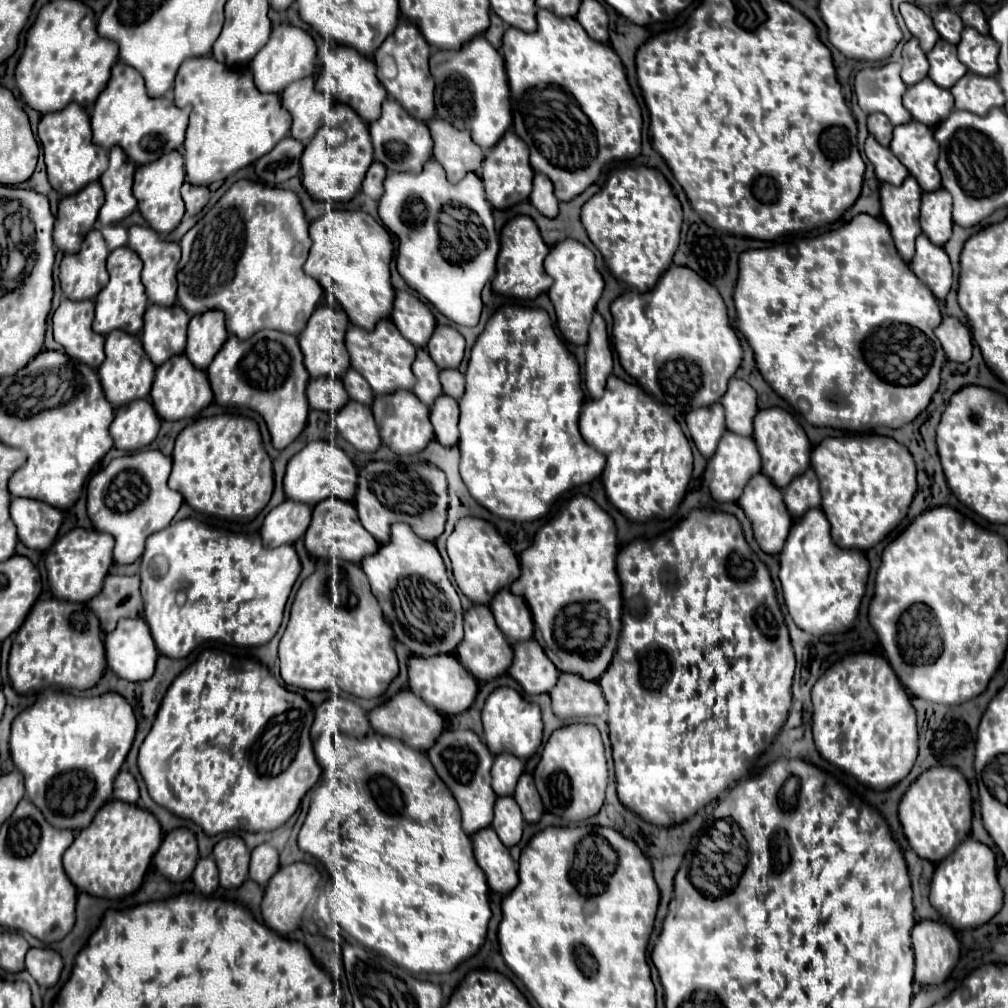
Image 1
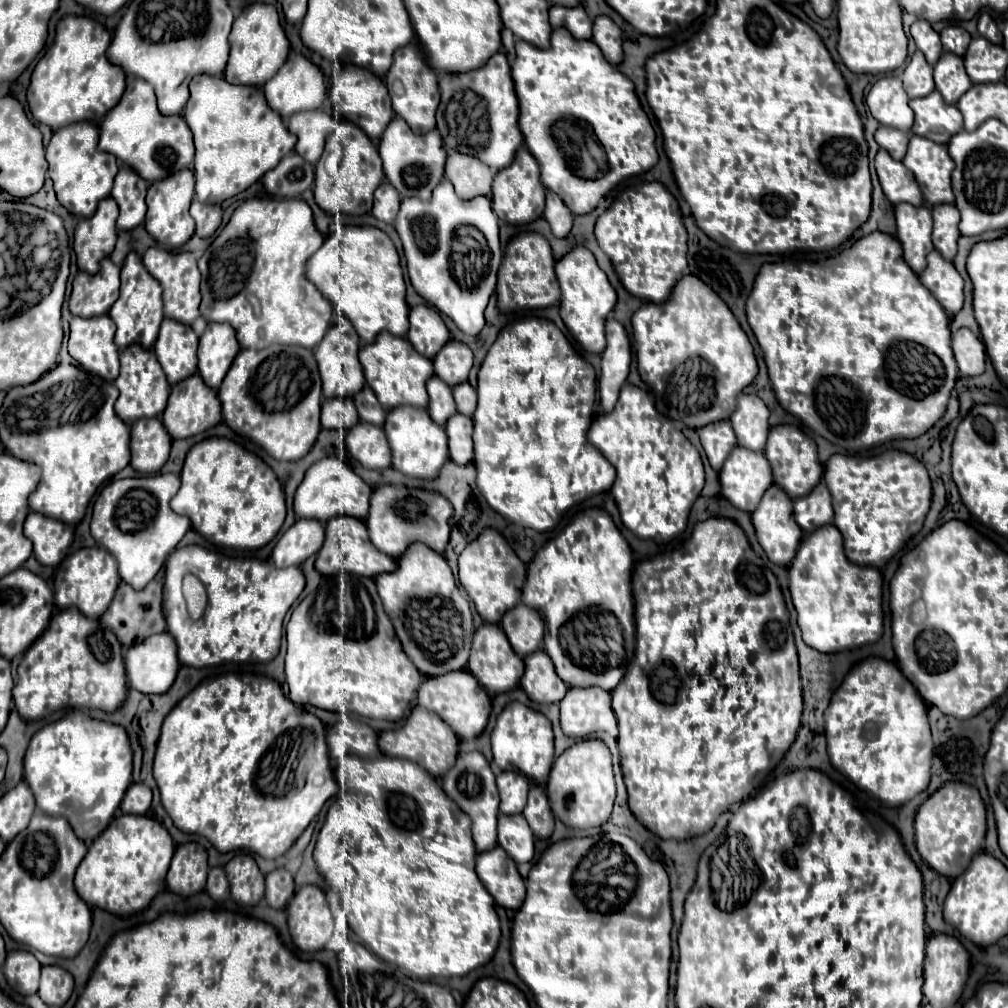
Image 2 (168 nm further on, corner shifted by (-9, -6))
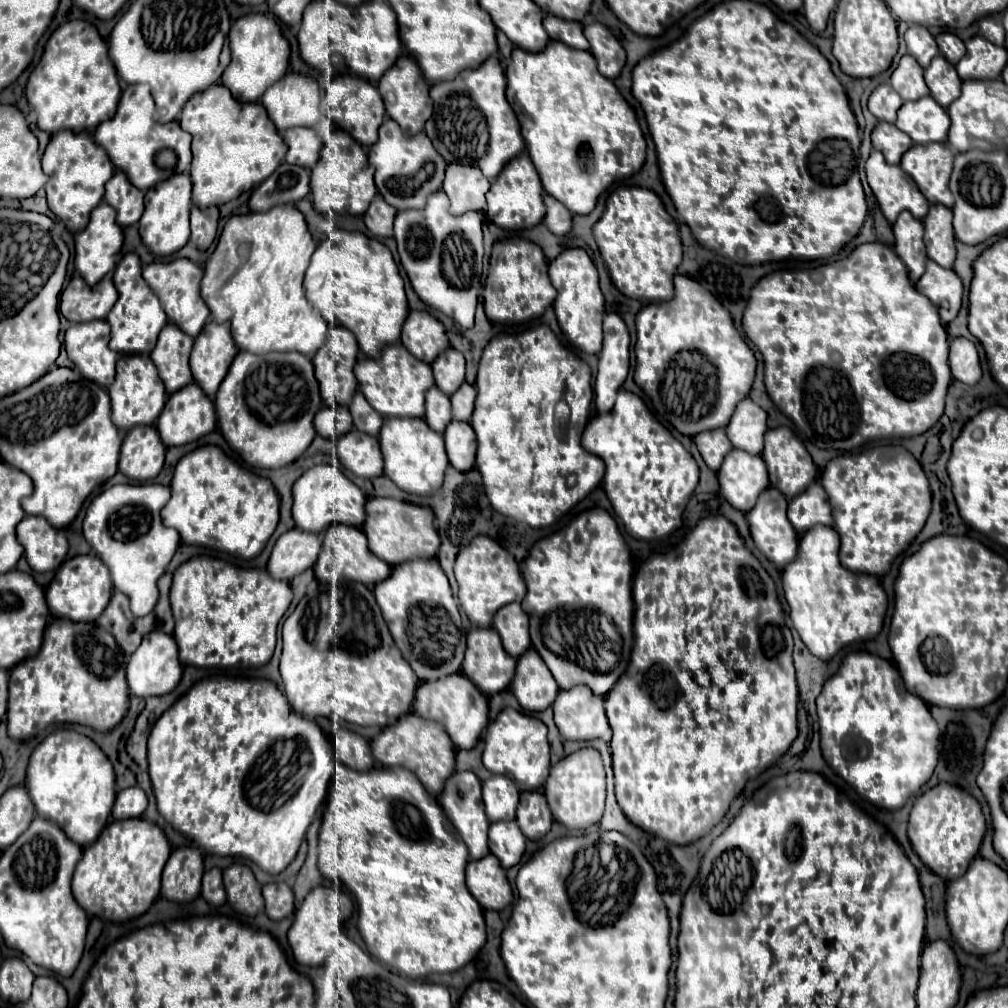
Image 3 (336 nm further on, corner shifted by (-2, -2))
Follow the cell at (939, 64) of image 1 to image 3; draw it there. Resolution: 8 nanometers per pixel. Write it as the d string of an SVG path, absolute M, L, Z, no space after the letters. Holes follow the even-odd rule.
M936 55L936 59L932 59L932 63L924 71L924 79L930 95L942 107L948 107L960 95L962 79L960 75L956 75L956 67L948 63L944 55Z

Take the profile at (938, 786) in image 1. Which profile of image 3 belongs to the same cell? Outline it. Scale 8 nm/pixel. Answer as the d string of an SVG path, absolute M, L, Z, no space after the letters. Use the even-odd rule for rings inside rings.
M938 783L936 787L922 793L914 801L908 819L908 837L914 851L944 881L952 881L964 875L970 859L974 859L980 849L984 829L986 821L980 803L964 789L950 783Z

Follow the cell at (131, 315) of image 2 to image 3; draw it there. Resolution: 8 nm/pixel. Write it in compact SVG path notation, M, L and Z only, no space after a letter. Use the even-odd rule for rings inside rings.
M126 253L118 263L112 281L118 289L118 301L110 309L106 321L110 323L110 347L118 353L150 353L156 345L156 337L160 329L166 325L166 313L152 293L152 289L142 279L142 263L138 255Z

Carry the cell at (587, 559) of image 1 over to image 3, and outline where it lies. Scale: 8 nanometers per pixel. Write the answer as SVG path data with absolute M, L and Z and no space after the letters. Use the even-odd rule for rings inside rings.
M600 507L588 509L578 519L574 519L564 531L538 541L522 563L522 577L528 587L522 607L524 611L528 611L532 619L530 623L532 647L540 653L540 657L548 665L558 687L572 689L574 685L584 683L594 691L594 695L604 697L628 665L628 653L632 647L632 611L634 611L632 559L612 515Z

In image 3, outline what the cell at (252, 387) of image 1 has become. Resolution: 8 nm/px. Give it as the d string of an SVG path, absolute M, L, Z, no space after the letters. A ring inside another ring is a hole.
M240 351L228 369L228 375L220 383L214 403L216 403L218 427L224 439L230 443L230 447L236 449L248 465L264 467L264 469L284 467L296 461L308 449L308 445L316 435L314 415L322 407L312 359L296 351L292 353L272 351L264 355L252 355L248 351Z

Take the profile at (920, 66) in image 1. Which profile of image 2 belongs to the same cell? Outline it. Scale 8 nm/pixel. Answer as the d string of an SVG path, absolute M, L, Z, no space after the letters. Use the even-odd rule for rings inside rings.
M915 51L915 55L909 59L909 65L905 67L905 71L901 75L903 89L907 91L909 99L929 95L935 89L931 71L933 71L933 67L923 59L923 53Z

